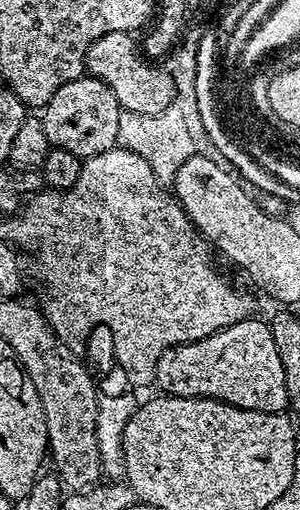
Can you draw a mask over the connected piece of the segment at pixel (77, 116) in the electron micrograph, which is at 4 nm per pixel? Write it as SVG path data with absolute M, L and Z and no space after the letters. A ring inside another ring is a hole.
M82 76L63 84L63 88L51 96L49 103L43 107L40 119L50 147L66 150L84 160L118 145L121 111L115 92L111 92L107 84L92 76Z

